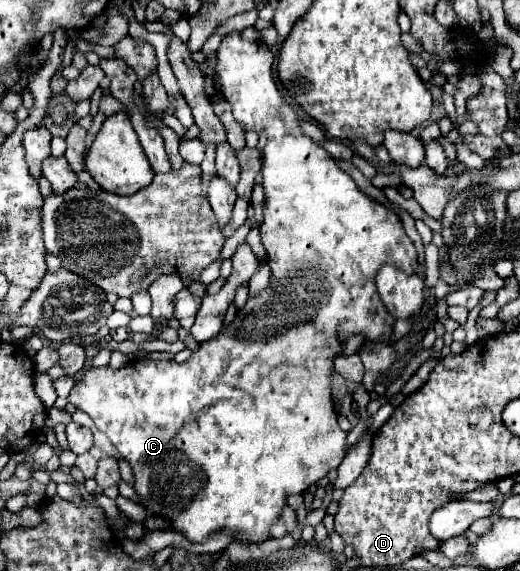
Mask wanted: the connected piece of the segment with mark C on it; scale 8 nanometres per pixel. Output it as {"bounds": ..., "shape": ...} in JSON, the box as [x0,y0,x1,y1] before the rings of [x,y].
{"bounds":[68,32,418,542],"shape":[[[230,32],[218,48],[218,64],[216,64],[216,74],[220,76],[220,82],[222,82],[220,94],[232,104],[236,122],[246,124],[248,130],[254,130],[258,134],[264,130],[268,136],[268,144],[262,152],[266,204],[264,204],[264,224],[260,226],[260,236],[262,236],[262,244],[268,254],[268,266],[272,270],[270,286],[266,290],[262,290],[260,294],[248,296],[246,306],[236,312],[236,318],[228,326],[222,326],[222,330],[214,338],[210,338],[208,342],[202,342],[198,346],[198,350],[192,352],[192,356],[186,362],[182,362],[182,364],[178,364],[174,360],[154,362],[150,358],[144,358],[144,360],[128,362],[126,366],[122,366],[118,370],[112,370],[110,366],[90,368],[86,372],[86,376],[74,386],[74,390],[68,396],[70,404],[74,404],[82,412],[86,412],[94,420],[96,428],[100,432],[104,432],[110,438],[110,442],[118,448],[118,452],[124,456],[124,460],[130,462],[130,466],[134,470],[134,480],[136,480],[134,488],[142,498],[142,506],[154,516],[168,518],[172,522],[172,528],[182,532],[190,542],[206,542],[212,532],[224,530],[224,528],[236,530],[244,540],[264,542],[266,538],[270,538],[270,532],[268,532],[270,524],[280,518],[280,512],[286,504],[286,496],[292,492],[306,492],[312,484],[316,484],[320,478],[324,478],[330,470],[340,466],[340,462],[346,454],[346,432],[340,430],[340,426],[338,426],[338,414],[334,410],[334,400],[332,400],[332,392],[330,392],[330,376],[334,372],[334,358],[342,354],[342,346],[354,334],[360,334],[366,342],[372,342],[372,344],[390,340],[396,318],[386,310],[384,302],[378,296],[376,274],[384,264],[390,264],[406,274],[414,274],[418,268],[416,248],[414,248],[412,240],[406,236],[400,218],[392,210],[382,206],[380,202],[366,196],[356,186],[356,182],[342,168],[338,168],[336,160],[322,146],[318,146],[312,138],[302,134],[298,114],[284,102],[284,98],[280,96],[280,92],[276,88],[276,82],[272,76],[272,62],[274,62],[274,54],[270,52],[268,46],[264,46],[262,42],[256,42],[256,44],[244,42],[238,32]]]}

